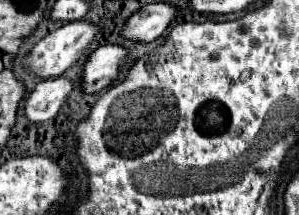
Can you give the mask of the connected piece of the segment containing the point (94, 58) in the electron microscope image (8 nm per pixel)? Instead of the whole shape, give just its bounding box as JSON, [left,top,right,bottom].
[83,45,129,93]

